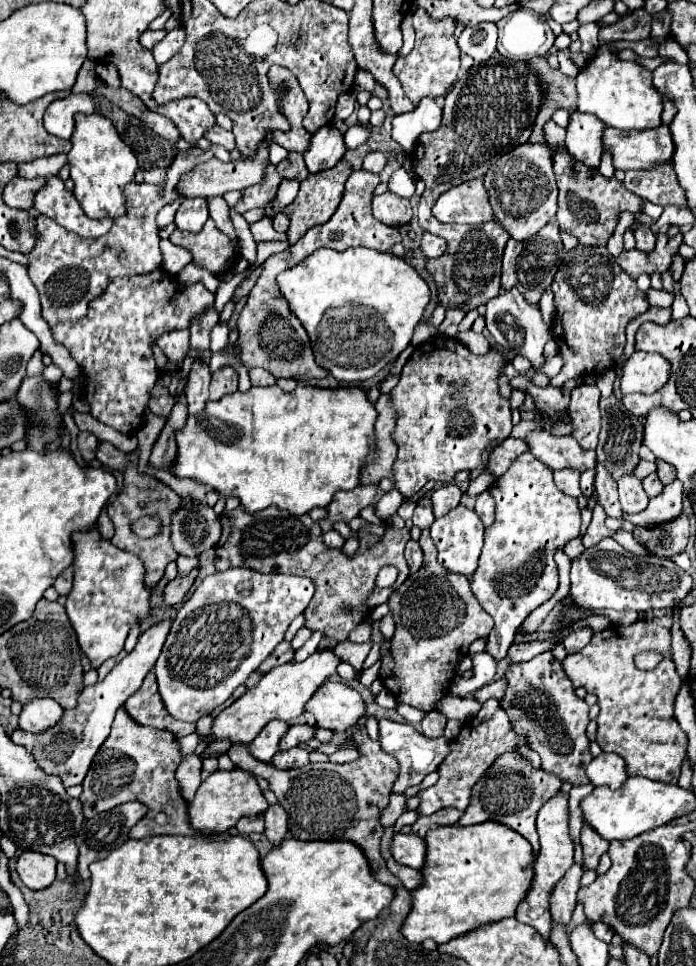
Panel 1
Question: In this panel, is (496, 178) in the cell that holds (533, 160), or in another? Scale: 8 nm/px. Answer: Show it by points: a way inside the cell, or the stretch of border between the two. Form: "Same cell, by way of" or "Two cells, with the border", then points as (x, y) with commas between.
Same cell, by way of (516, 167)

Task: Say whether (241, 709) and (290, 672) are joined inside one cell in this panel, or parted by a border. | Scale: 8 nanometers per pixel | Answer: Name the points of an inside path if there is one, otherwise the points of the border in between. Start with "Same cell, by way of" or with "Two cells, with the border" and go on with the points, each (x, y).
Same cell, by way of (278, 701)

